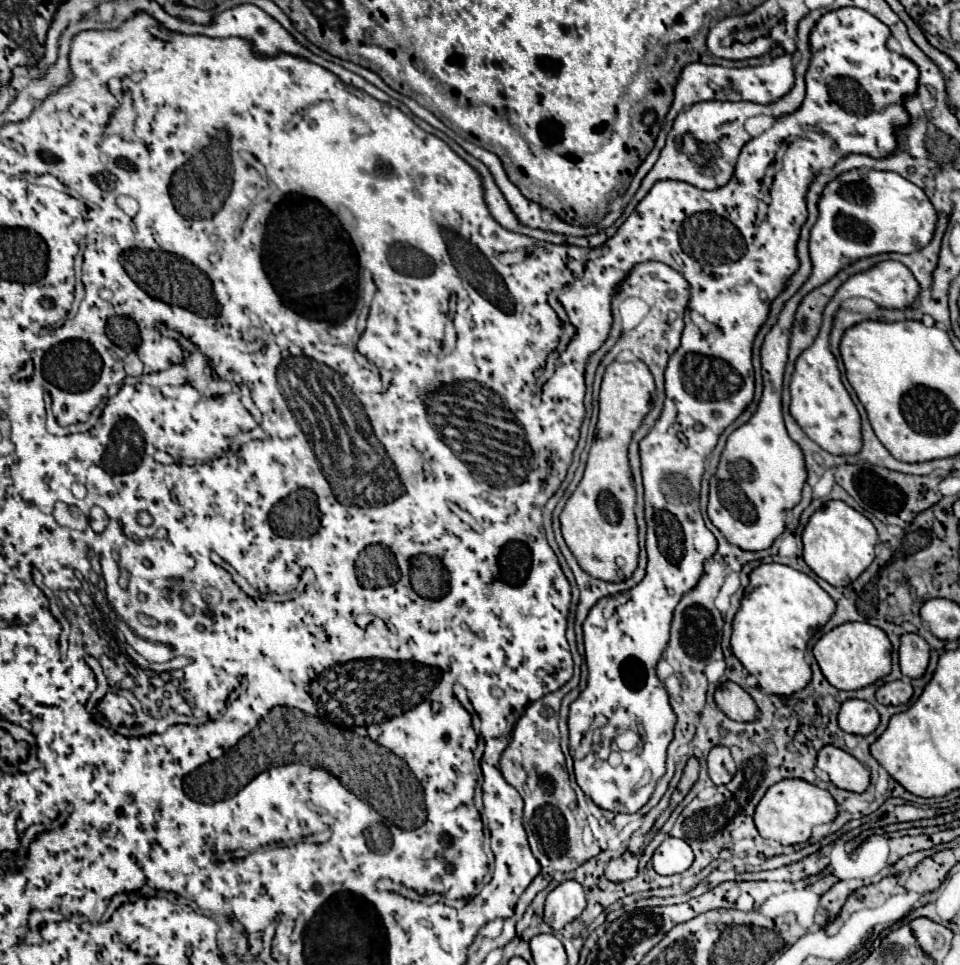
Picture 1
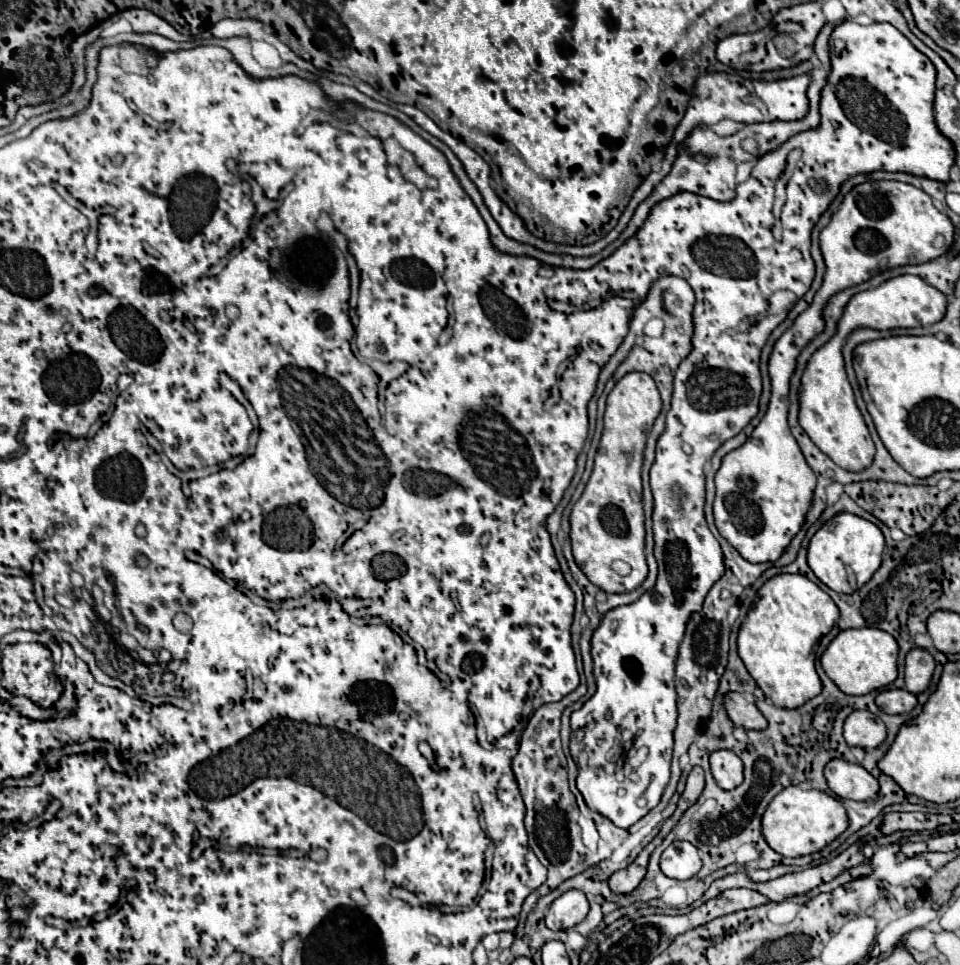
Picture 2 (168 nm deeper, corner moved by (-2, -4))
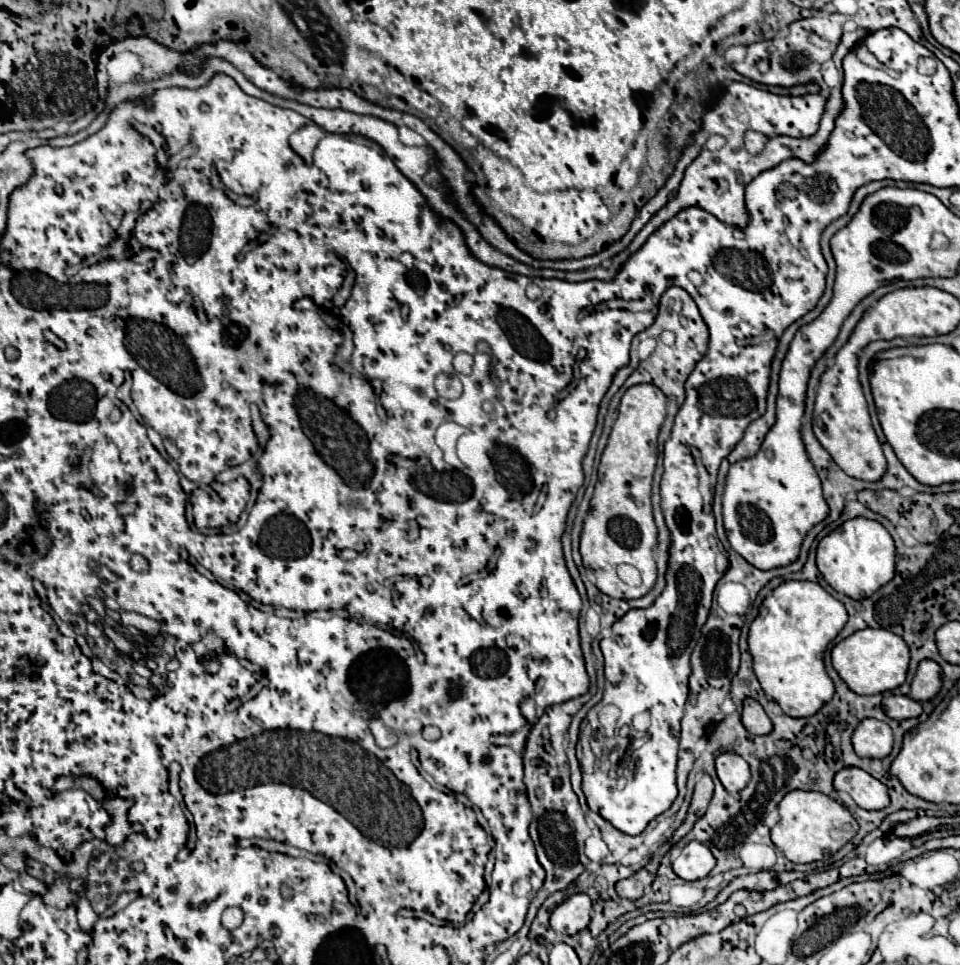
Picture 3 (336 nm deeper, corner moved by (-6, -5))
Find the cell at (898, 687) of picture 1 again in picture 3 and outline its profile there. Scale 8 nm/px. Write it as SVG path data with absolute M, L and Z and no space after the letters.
M888 695L882 699L882 707L890 719L910 719L922 713L920 703L908 695Z

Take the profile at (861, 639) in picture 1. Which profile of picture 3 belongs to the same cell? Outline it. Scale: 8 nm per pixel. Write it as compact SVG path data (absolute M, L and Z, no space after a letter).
M862 629L842 639L832 649L832 665L842 681L858 695L876 695L900 687L906 679L910 663L908 645L902 637L886 629Z

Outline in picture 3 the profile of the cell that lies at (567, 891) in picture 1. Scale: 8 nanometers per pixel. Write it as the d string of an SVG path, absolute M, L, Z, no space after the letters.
M576 893L570 895L564 903L560 903L552 915L550 915L550 927L556 933L564 935L574 935L590 923L590 913L592 913L592 901L586 893Z

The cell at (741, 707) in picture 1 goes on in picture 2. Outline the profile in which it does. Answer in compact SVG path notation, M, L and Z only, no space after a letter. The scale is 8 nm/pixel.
M728 692L724 696L724 706L726 706L730 720L736 726L742 726L746 730L764 730L768 726L766 718L756 708L756 704L738 692Z

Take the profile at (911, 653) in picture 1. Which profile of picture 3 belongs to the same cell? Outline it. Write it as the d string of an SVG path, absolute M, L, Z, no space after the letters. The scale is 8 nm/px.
M924 659L918 669L916 675L912 679L912 691L910 697L916 701L926 701L932 699L942 687L942 669L936 661Z

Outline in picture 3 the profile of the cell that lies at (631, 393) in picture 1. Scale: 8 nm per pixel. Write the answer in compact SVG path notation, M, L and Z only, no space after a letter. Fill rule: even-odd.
M638 383L626 389L620 399L618 417L612 425L608 445L598 467L598 483L590 499L590 511L584 519L580 537L580 555L590 581L610 597L638 599L646 595L656 581L656 563L652 547L656 545L656 525L652 519L652 475L658 459L658 431L666 417L666 397L652 383ZM630 563L642 573L642 585L630 587L616 575L616 565Z

